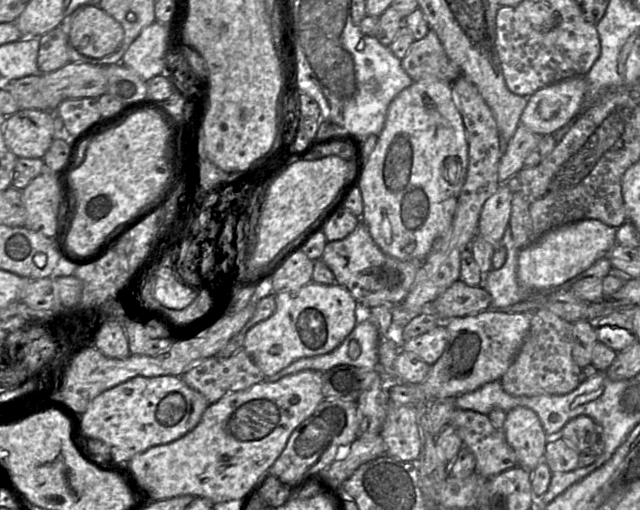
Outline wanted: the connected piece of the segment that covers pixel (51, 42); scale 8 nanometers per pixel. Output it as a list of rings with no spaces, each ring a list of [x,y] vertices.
[[[60,28],[39,37],[37,65],[40,73],[55,71],[69,62],[68,35]]]

